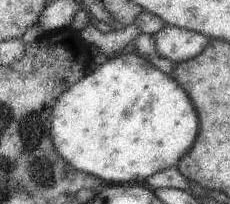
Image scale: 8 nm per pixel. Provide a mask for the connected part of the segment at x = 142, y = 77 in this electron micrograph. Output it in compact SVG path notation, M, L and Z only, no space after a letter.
M125 53L108 57L108 60L98 65L89 75L85 75L81 81L78 81L63 93L51 113L51 139L55 143L55 149L59 151L59 155L63 155L63 159L73 165L77 171L85 171L85 173L91 173L93 177L99 177L99 180L103 179L106 184L111 183L145 183L146 179L149 179L152 175L155 175L158 171L165 171L165 169L175 168L175 162L178 165L180 161L185 157L185 153L191 149L191 145L195 143L197 135L199 135L199 117L197 117L197 111L189 99L189 95L185 93L185 89L175 81L175 78L171 74L163 73L159 71L157 67L154 67L149 60L143 59L141 55L135 53Z

